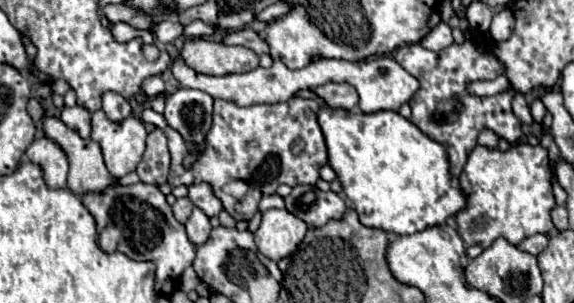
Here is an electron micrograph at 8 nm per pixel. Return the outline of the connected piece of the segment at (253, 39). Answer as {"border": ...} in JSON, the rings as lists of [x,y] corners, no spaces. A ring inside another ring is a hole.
{"border":[[[240,29],[240,31],[234,31],[230,33],[222,43],[226,45],[244,45],[244,47],[250,47],[254,53],[262,55],[262,53],[268,53],[268,43],[266,39],[260,37],[260,33],[256,33],[254,29]]]}

